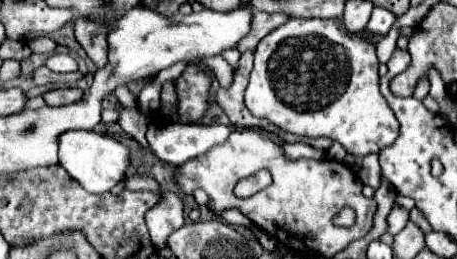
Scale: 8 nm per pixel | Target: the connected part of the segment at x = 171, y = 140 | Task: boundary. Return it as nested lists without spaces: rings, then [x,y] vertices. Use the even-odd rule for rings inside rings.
[[[156,120],[148,126],[146,140],[148,140],[148,144],[158,160],[172,164],[172,166],[182,166],[184,162],[202,156],[204,152],[212,150],[214,146],[224,144],[226,138],[230,136],[230,132],[232,132],[232,128],[224,126],[224,124],[206,126],[206,124],[176,124],[170,120]]]

